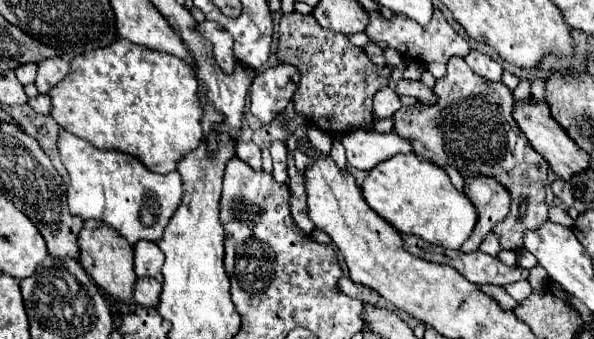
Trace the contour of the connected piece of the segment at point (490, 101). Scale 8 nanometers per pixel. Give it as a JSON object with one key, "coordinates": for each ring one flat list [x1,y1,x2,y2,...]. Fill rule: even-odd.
{"coordinates":[[453,56,447,62,447,74,435,84,435,94,439,102,433,106,415,104,403,106,395,112,395,132,413,142,415,154,433,160,439,166,455,164,463,178,493,176,499,180,511,192,513,204,511,212,501,222,501,228,495,232,505,250,521,248,523,232,529,228,539,228,547,220,545,186,549,164,531,148,513,120,511,90,503,82,491,84,491,80,475,76,461,56],[523,198,531,202,531,210,523,214,523,220,519,220,519,202]]}

